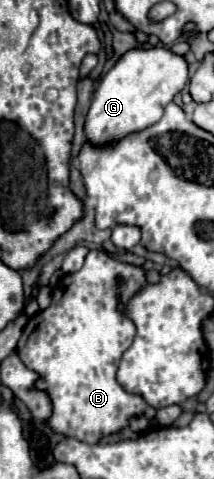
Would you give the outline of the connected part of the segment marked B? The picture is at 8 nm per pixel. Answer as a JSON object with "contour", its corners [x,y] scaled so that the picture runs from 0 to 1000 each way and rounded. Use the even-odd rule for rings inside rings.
{"contour":[[[416,522],[388,559],[341,572],[285,576],[276,589],[248,597],[238,639],[136,664],[126,681],[107,685],[107,701],[79,718],[79,739],[107,760],[126,760],[126,768],[201,785],[201,793],[182,793],[182,810],[220,810],[220,818],[238,818],[248,864],[220,885],[257,902],[444,927],[481,910],[584,894],[612,873],[678,860],[687,839],[640,823],[593,823],[537,793],[556,743],[575,743],[631,701],[631,681],[612,676],[612,668],[593,668],[593,660],[556,660],[547,635],[556,626],[593,630],[668,593],[687,593],[668,559],[528,543],[481,522]]]}

